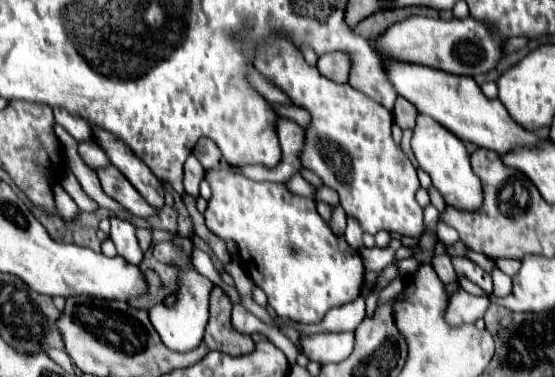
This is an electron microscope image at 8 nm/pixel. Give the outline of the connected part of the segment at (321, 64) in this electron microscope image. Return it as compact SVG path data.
M331 52L331 54L323 54L317 62L317 68L323 76L327 76L329 80L335 82L343 82L347 80L349 74L349 56L345 56L343 52Z

